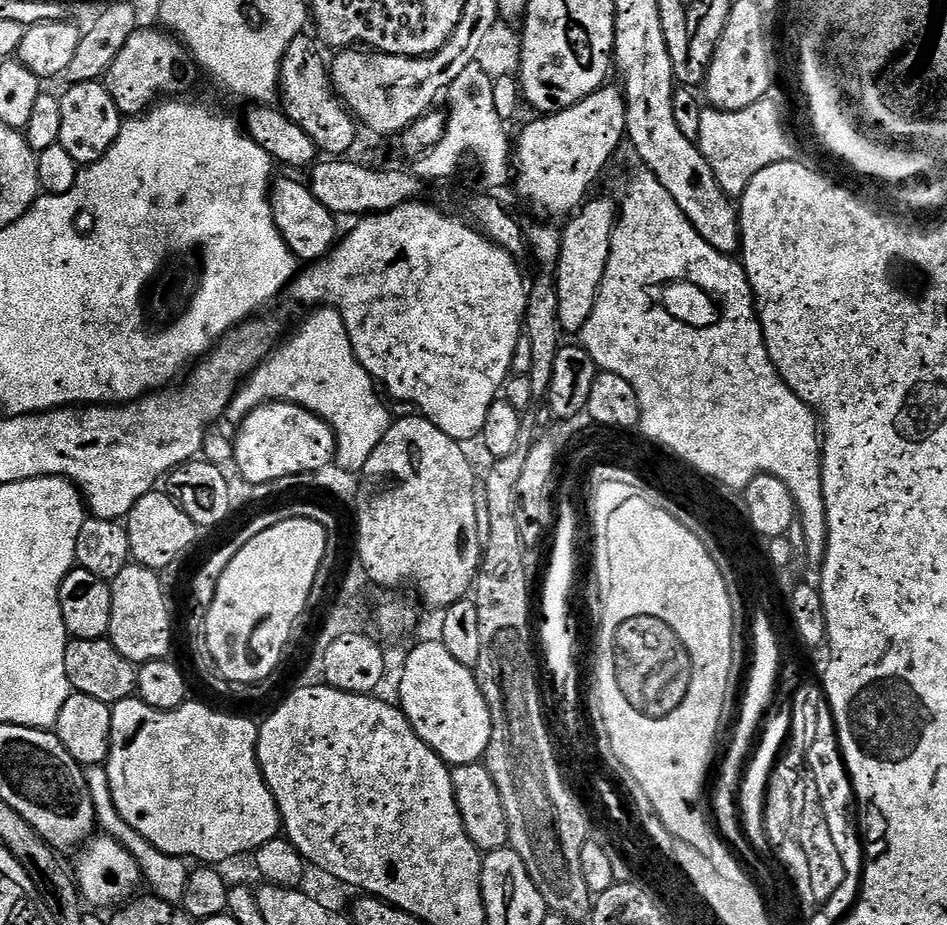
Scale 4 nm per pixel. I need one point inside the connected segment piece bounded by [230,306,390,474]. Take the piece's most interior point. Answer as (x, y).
(317, 368)

